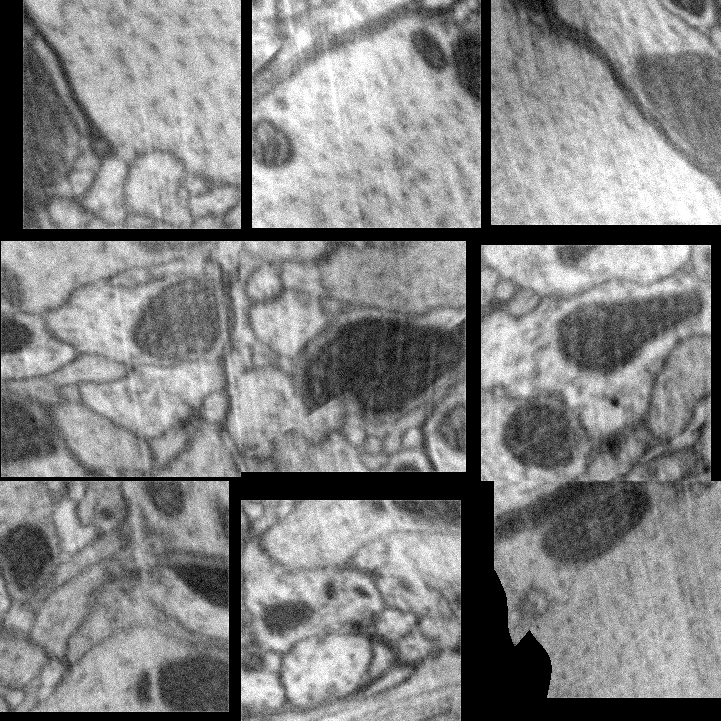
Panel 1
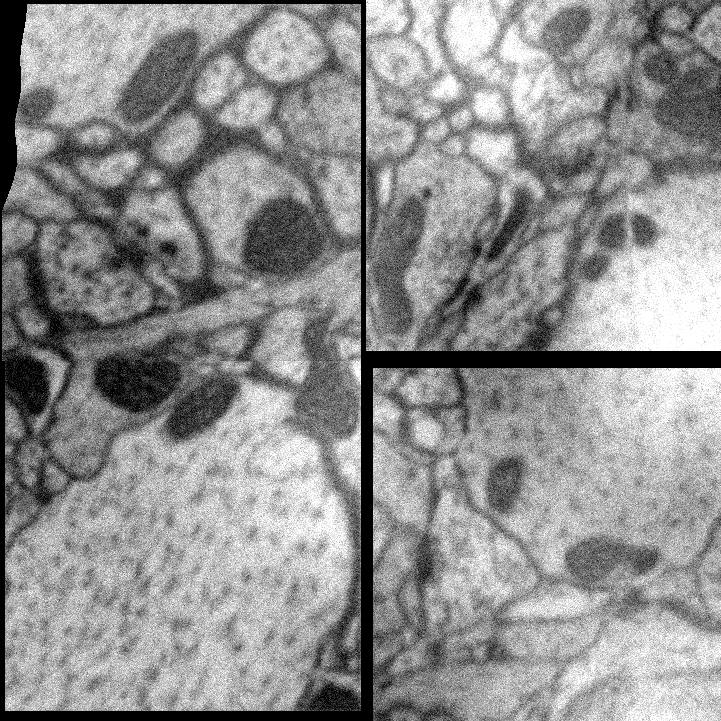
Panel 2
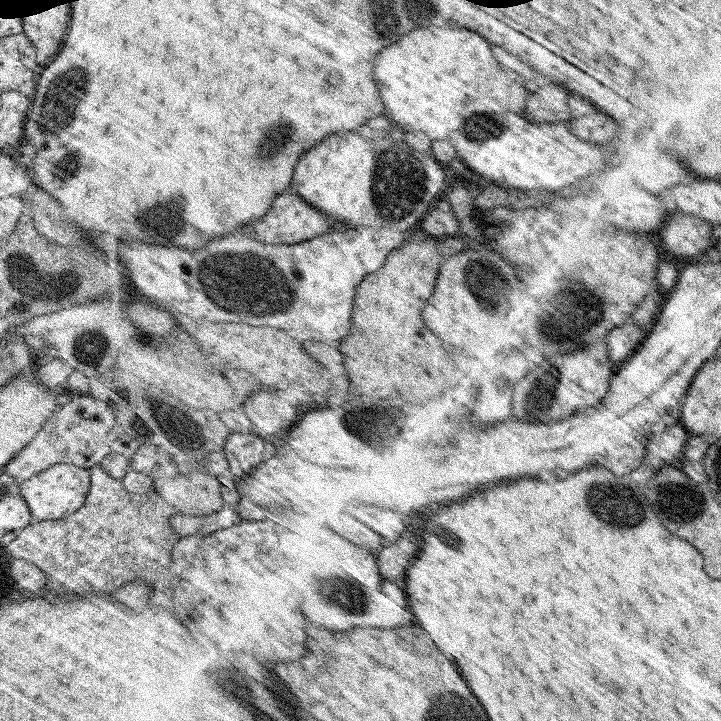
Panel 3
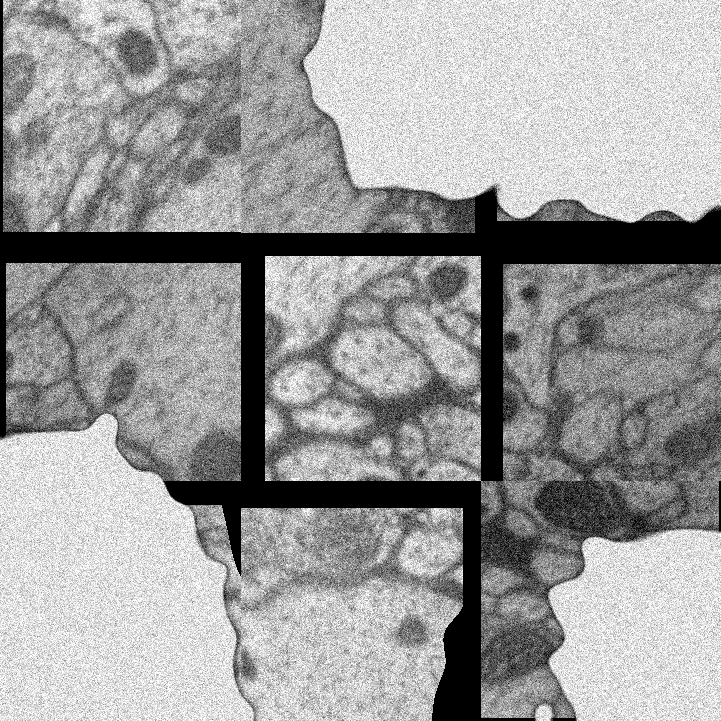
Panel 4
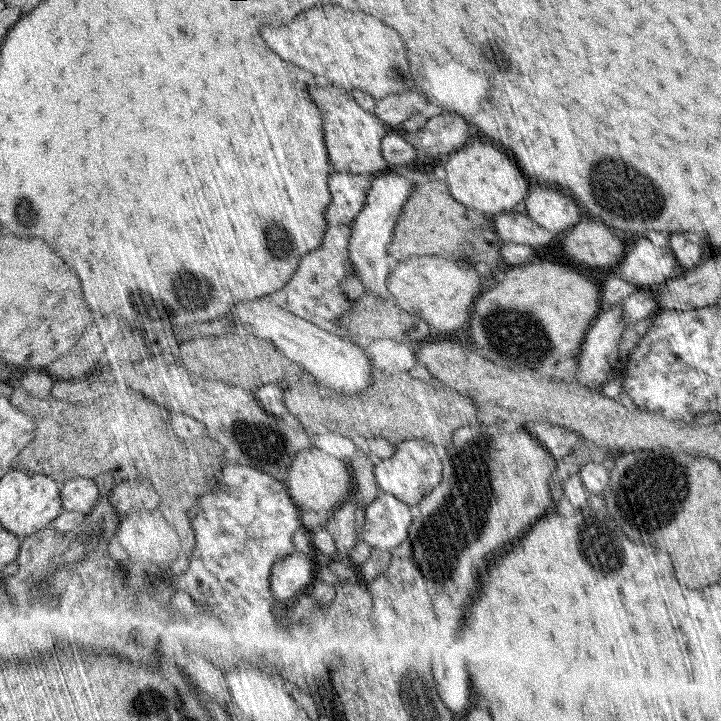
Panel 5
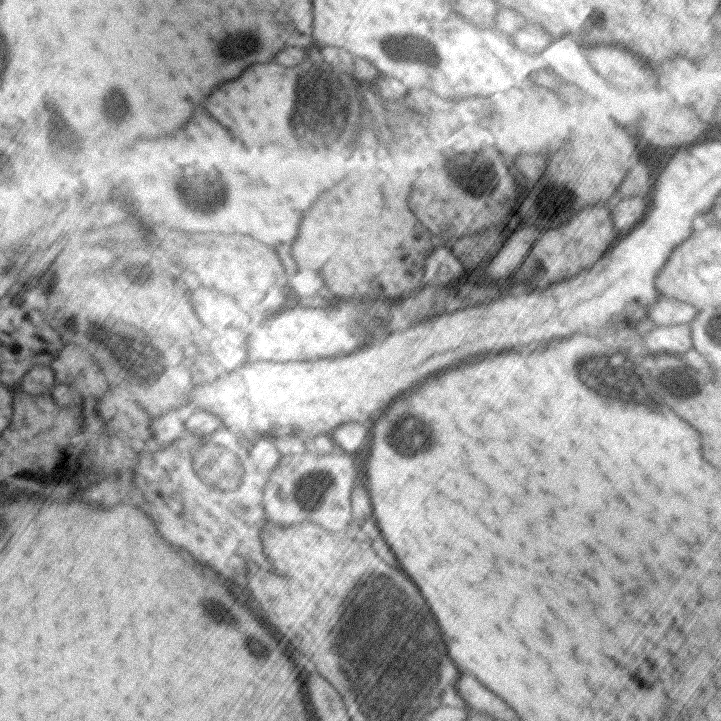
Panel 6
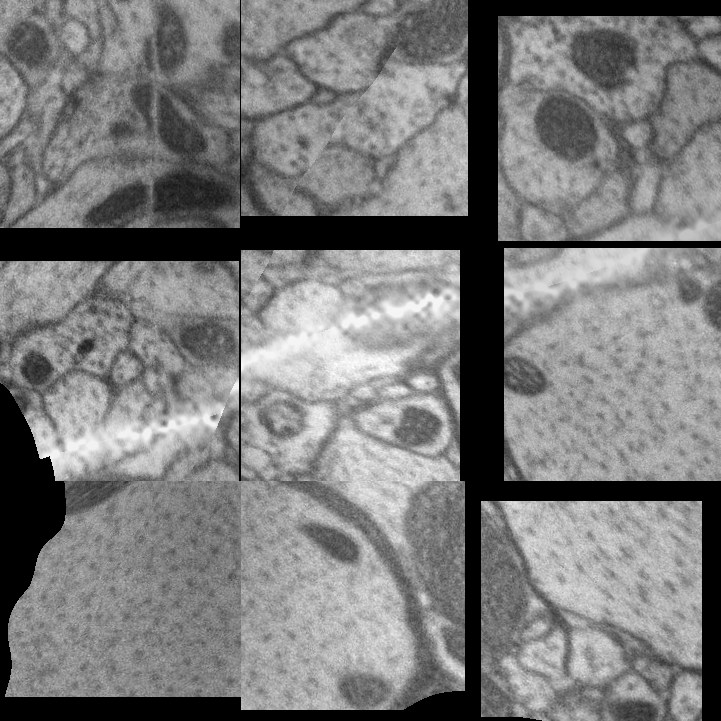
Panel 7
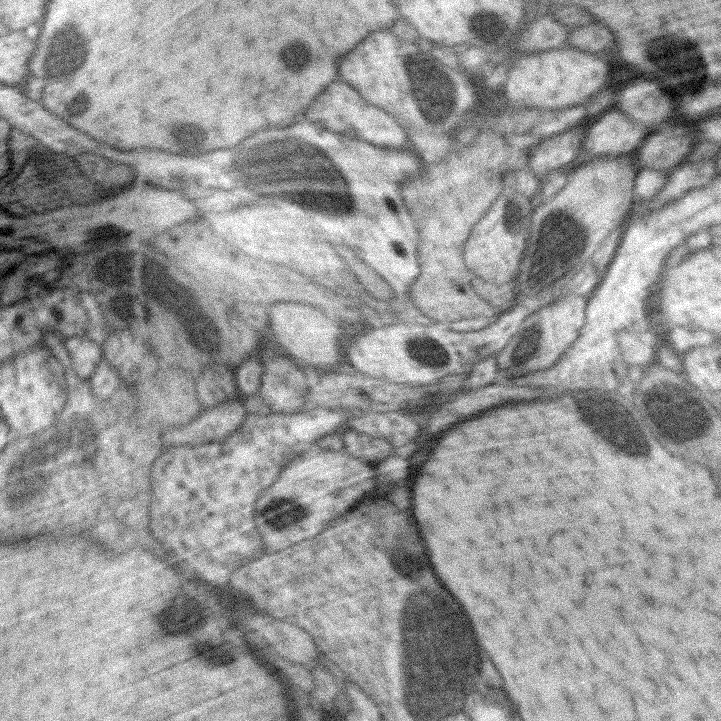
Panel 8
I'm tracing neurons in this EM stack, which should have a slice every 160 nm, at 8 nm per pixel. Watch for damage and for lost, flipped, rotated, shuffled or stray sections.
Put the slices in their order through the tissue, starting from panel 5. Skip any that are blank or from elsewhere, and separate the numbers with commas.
5, 2, 4, 8, 3, 6, 7, 1

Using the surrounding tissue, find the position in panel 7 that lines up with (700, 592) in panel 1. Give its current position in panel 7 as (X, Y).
(191, 518)

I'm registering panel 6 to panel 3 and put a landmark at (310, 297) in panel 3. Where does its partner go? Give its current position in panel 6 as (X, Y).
(267, 203)

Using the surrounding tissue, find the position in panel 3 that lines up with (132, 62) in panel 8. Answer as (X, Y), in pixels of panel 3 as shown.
(112, 138)

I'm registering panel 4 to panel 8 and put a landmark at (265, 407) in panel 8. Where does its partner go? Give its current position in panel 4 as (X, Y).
(630, 480)

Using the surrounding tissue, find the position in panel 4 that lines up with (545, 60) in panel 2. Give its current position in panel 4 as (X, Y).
(661, 478)

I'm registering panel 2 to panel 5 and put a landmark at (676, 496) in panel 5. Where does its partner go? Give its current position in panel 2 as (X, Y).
(113, 389)

